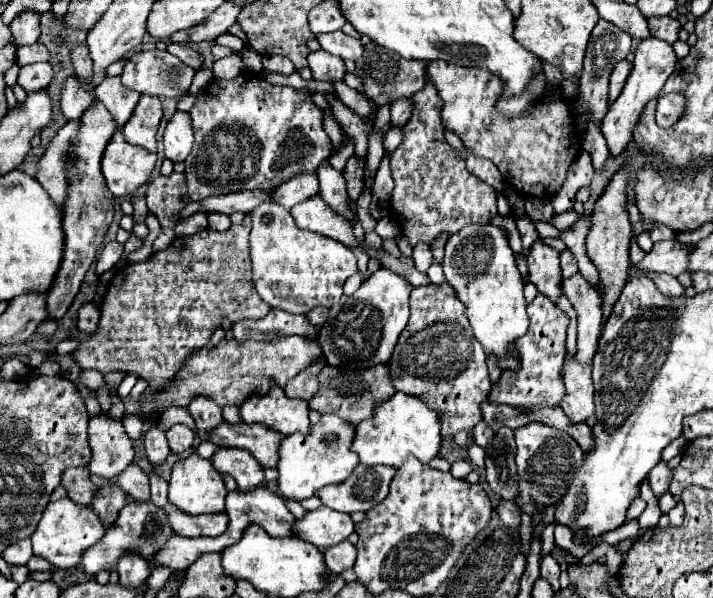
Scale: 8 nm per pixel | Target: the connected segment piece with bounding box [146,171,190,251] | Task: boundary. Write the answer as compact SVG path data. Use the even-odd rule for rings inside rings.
M172 173L168 177L158 175L148 183L146 191L146 203L148 209L158 217L162 227L162 233L154 241L154 251L162 251L168 247L168 243L176 237L174 225L178 221L178 213L188 205L190 197L186 191L186 177L184 173Z

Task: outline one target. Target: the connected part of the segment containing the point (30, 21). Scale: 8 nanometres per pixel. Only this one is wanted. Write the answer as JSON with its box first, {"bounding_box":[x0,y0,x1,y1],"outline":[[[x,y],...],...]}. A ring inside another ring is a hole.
{"bounding_box":[10,11,40,47],"outline":[[[26,11],[26,15],[18,15],[18,19],[10,25],[12,37],[16,47],[22,45],[34,45],[36,39],[40,37],[40,27],[38,27],[38,13]]]}

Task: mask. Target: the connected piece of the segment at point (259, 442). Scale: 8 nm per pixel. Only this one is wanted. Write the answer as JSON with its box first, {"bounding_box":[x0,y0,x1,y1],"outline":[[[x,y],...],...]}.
{"bounding_box":[208,421,280,467],"outline":[[[222,421],[218,427],[208,431],[208,441],[218,447],[240,447],[250,451],[262,467],[276,467],[276,447],[280,435],[272,433],[260,423],[228,423]]]}

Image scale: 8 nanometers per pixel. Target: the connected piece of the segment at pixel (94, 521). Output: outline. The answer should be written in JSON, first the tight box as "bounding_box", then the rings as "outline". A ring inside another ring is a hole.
{"bounding_box":[30,497,104,569],"outline":[[[64,497],[56,503],[48,503],[48,507],[44,509],[44,515],[30,539],[32,539],[36,557],[50,561],[56,569],[68,569],[68,567],[78,565],[80,555],[88,547],[92,547],[102,535],[104,535],[104,527],[100,523],[98,515],[90,507],[78,505],[72,499]]]}

